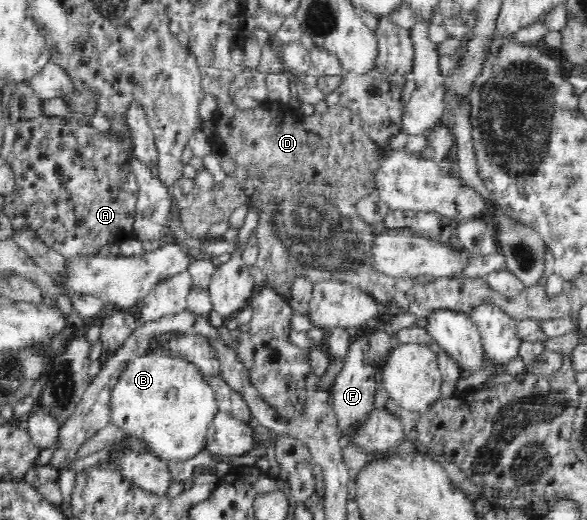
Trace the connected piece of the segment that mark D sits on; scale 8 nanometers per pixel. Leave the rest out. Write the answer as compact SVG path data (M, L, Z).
M221 95L216 97L216 104L217 110L213 116L213 121L215 126L217 126L217 141L219 141L219 144L223 147L225 154L229 154L229 157L237 163L237 168L235 168L235 172L231 172L231 174L227 175L221 184L214 185L212 189L205 192L201 191L201 188L197 186L195 179L182 177L181 180L177 180L177 182L169 188L173 199L173 206L171 206L171 214L168 214L165 224L163 224L164 228L161 231L162 238L160 239L161 243L170 243L168 242L168 235L171 236L171 234L169 233L169 228L167 226L172 226L173 221L179 221L187 235L193 239L200 239L204 242L208 238L207 230L228 229L229 218L236 209L239 209L240 207L257 207L259 208L259 224L254 230L259 246L257 267L259 270L263 271L263 274L267 275L265 285L269 289L277 291L277 294L280 294L286 300L289 300L291 297L291 289L293 288L293 283L296 278L305 277L313 283L323 279L333 279L337 280L338 283L351 283L355 287L361 288L363 291L368 292L378 303L387 302L388 299L393 298L394 300L397 300L397 303L402 307L402 310L406 310L407 313L415 314L417 317L427 317L428 314L443 309L469 314L469 312L471 312L471 308L473 308L473 298L475 298L475 294L473 294L473 292L475 292L475 286L479 286L479 288L487 288L487 292L489 292L490 288L483 284L485 279L457 280L453 277L437 277L433 278L428 284L419 284L416 280L412 280L408 277L385 277L383 274L376 273L374 268L372 268L371 264L373 264L373 261L371 261L371 244L373 244L373 241L371 240L373 238L373 234L371 232L371 228L365 224L367 220L363 220L363 218L357 214L357 200L359 200L361 196L365 198L365 192L369 192L369 188L373 188L373 185L371 185L373 170L377 168L377 160L379 160L379 158L381 158L381 154L384 153L380 152L379 146L376 145L375 142L369 141L368 135L364 133L364 130L360 127L359 118L353 116L347 108L343 108L343 106L340 105L334 105L330 106L326 113L315 112L313 115L306 117L300 111L299 107L293 105L292 103L269 103L266 101L257 107L240 109L231 102L231 97L229 97L229 95Z

